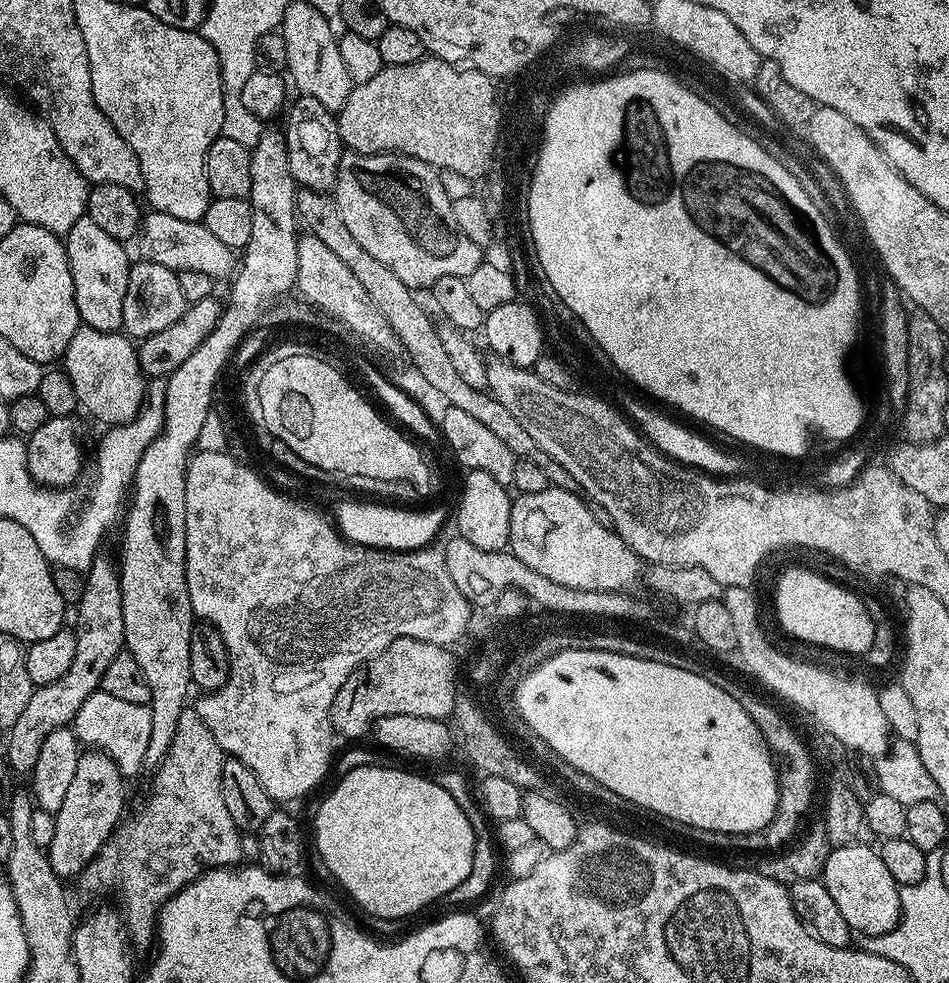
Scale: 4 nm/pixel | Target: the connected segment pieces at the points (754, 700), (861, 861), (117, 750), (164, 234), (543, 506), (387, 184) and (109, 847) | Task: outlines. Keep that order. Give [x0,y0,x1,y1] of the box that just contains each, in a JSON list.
[[718,676,816,852],[822,844,900,936],[74,691,151,778],[139,210,238,282],[508,486,642,592],[334,151,482,290],[82,707,244,944]]

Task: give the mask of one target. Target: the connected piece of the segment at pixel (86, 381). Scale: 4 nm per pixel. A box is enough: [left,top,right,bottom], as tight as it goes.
[62,326,146,426]

